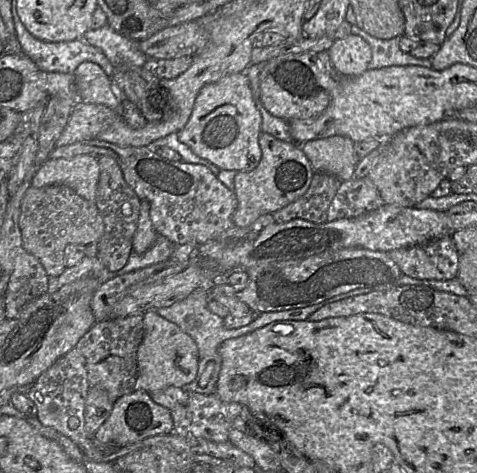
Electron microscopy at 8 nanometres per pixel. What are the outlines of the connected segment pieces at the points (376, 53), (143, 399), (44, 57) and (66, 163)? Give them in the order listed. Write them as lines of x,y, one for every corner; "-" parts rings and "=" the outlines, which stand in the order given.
352,25
351,34
366,40
372,49
372,59
369,69
381,69
390,66
419,66
431,68
431,60
415,58
410,53
404,53
399,46
401,37
389,40
374,38
357,25
=
137,390
117,399
111,414
98,428
93,439
100,444
131,444
153,436
172,434
171,411
152,400
151,394
=
16,12
12,14
15,35
23,53
43,71
74,74
76,68
83,62
100,65
110,77
117,71
100,48
80,39
68,42
41,41
26,30
=
79,155
70,159
47,159
34,174
31,187
66,185
82,198
95,201
98,180
98,158
92,155

